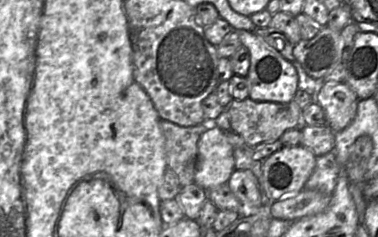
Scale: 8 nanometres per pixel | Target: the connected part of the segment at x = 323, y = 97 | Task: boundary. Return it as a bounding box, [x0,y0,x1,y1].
[314,83,358,131]

